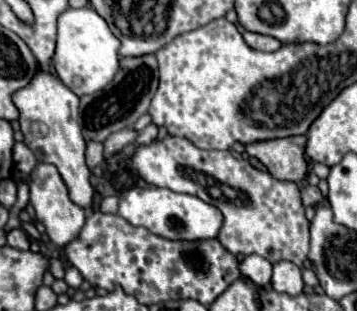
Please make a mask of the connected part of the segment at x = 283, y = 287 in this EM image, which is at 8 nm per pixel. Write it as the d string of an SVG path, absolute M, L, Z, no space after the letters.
M279 261L273 265L273 277L271 277L271 287L277 293L287 293L287 295L299 295L303 291L303 279L301 279L301 269L291 263L291 261Z

